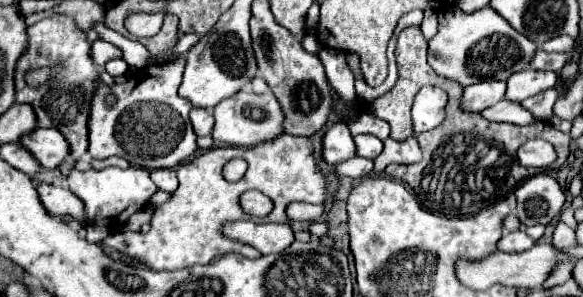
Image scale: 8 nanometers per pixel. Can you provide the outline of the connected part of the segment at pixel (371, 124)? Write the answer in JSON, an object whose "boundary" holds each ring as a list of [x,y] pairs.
{"boundary":[[[368,112],[356,114],[354,120],[348,122],[348,128],[350,128],[352,136],[356,136],[356,134],[374,134],[374,136],[378,136],[380,140],[384,140],[384,138],[388,136],[388,132],[390,132],[390,126],[388,126],[384,120],[374,118],[374,116],[368,114]]]}

